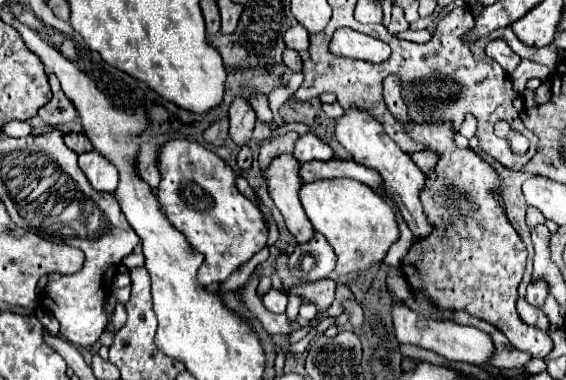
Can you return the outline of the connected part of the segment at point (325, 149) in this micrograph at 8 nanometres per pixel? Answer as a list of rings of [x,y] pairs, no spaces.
[[[306,132],[302,134],[298,140],[296,140],[296,146],[294,146],[294,158],[298,162],[308,162],[308,160],[330,160],[334,154],[332,154],[332,148],[328,144],[324,144],[320,138],[316,138],[312,132]]]

